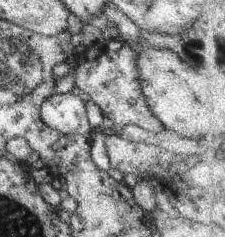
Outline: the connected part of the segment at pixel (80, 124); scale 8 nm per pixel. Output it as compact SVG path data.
M71 93L47 97L40 104L40 117L45 126L61 134L79 134L89 141L91 130L85 117L85 102Z

